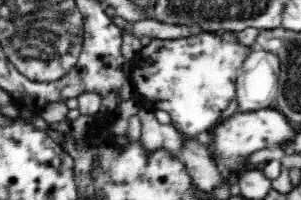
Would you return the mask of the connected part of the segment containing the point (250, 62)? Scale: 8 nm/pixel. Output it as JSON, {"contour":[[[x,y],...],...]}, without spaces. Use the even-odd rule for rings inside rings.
{"contour":[[[255,49],[237,73],[236,113],[274,107],[279,75],[278,58],[271,53]]]}

